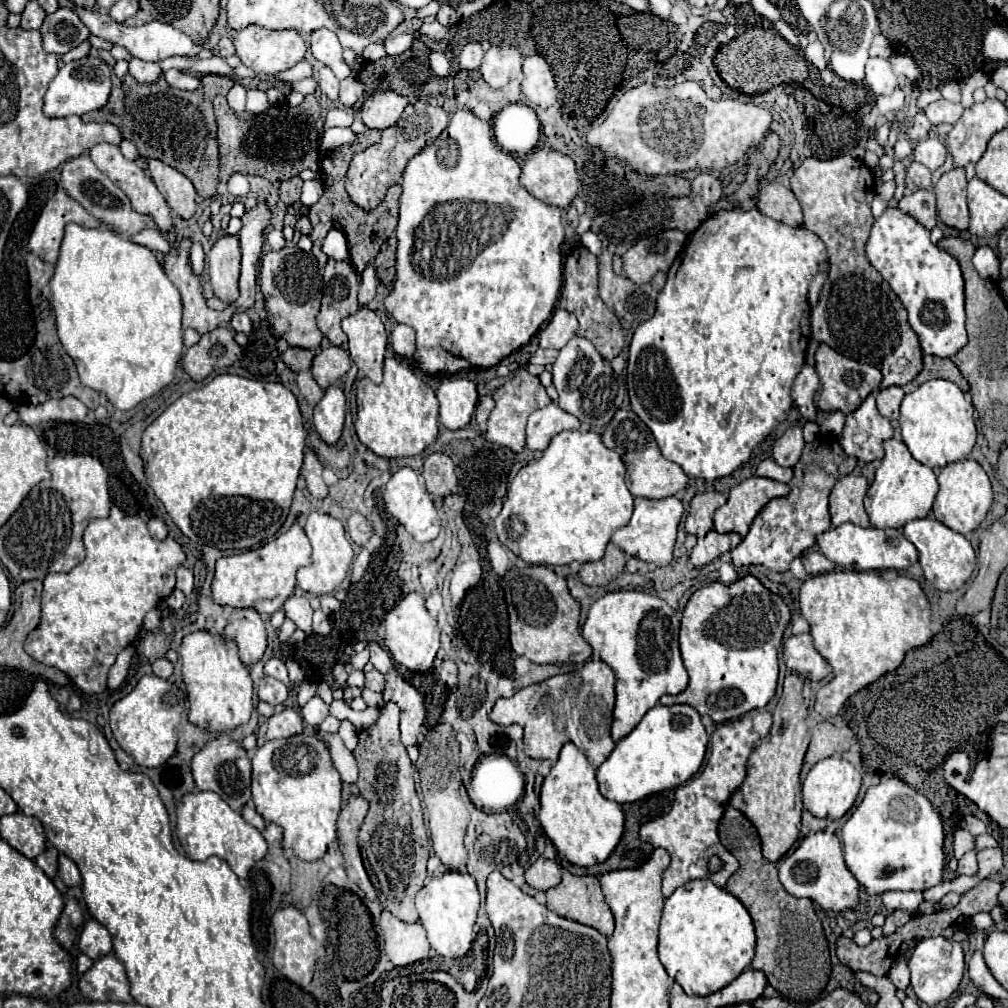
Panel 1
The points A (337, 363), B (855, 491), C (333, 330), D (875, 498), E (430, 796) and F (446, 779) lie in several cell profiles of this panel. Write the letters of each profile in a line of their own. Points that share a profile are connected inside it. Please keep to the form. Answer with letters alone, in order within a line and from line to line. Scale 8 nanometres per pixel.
A
B
C
D
E F

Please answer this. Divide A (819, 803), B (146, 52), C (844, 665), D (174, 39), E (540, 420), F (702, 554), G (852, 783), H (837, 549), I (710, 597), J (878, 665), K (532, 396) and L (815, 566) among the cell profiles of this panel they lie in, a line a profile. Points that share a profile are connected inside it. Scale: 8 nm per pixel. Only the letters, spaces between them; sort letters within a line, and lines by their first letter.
A G
B D
C J
E
F
H
I
K
L

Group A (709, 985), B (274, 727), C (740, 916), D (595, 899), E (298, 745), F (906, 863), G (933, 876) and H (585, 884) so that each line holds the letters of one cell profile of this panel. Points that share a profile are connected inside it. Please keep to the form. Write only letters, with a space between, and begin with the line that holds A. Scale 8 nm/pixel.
A C
B
D H
E
F G

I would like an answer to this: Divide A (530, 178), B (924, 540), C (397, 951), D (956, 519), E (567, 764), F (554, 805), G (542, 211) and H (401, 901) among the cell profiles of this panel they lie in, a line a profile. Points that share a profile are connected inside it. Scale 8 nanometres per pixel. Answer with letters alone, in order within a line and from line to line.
A
B
C
D
E F
G
H

